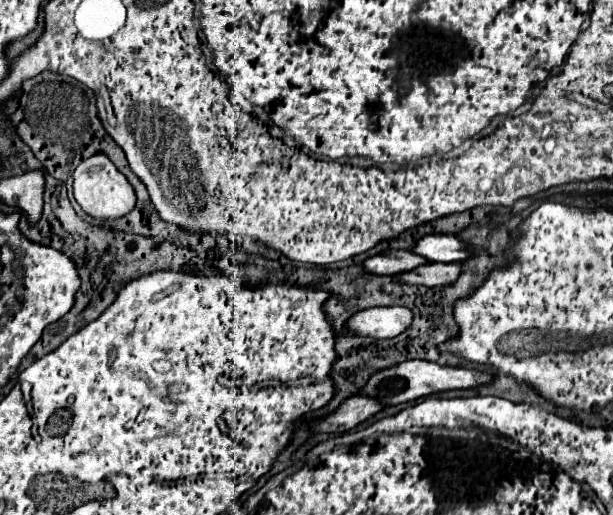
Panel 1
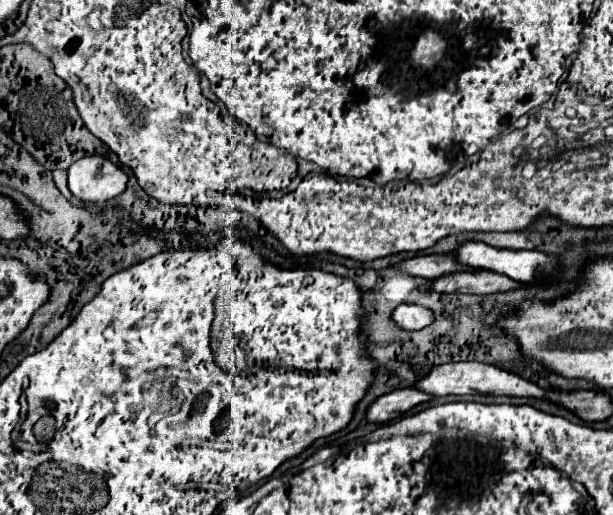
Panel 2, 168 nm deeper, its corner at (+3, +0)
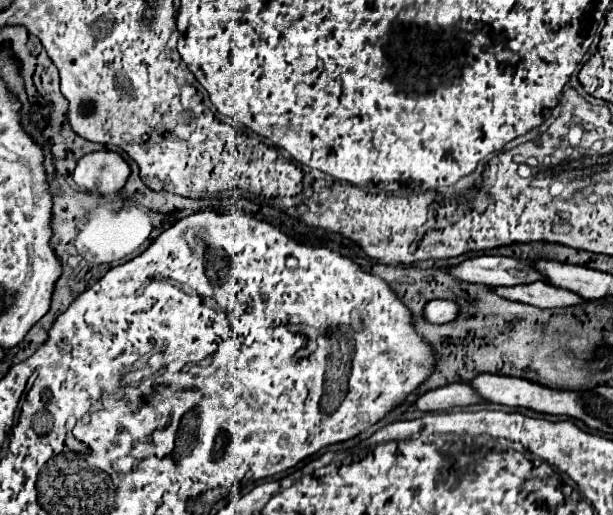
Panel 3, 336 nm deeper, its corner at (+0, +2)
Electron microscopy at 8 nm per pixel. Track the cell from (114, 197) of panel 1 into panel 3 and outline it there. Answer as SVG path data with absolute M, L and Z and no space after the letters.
M104 149L78 159L74 169L74 183L90 193L112 195L126 185L128 175L130 167L122 155Z

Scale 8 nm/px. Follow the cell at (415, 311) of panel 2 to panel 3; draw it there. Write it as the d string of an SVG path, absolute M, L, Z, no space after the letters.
M434 299L424 305L424 319L428 323L448 323L458 315L458 305L446 299Z

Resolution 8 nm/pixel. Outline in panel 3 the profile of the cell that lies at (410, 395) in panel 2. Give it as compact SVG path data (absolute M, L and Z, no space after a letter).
M450 383L448 387L426 391L424 395L416 399L414 407L420 411L444 411L456 405L466 407L466 405L474 405L480 401L482 399L466 383Z

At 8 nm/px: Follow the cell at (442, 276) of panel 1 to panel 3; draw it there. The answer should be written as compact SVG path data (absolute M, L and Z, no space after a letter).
M544 281L530 283L530 285L524 285L524 287L496 287L496 289L492 287L492 291L496 295L504 297L504 299L536 305L536 307L542 307L542 309L568 307L568 305L576 305L576 303L584 301L576 293L560 289L560 287L552 287L552 285L544 283Z

